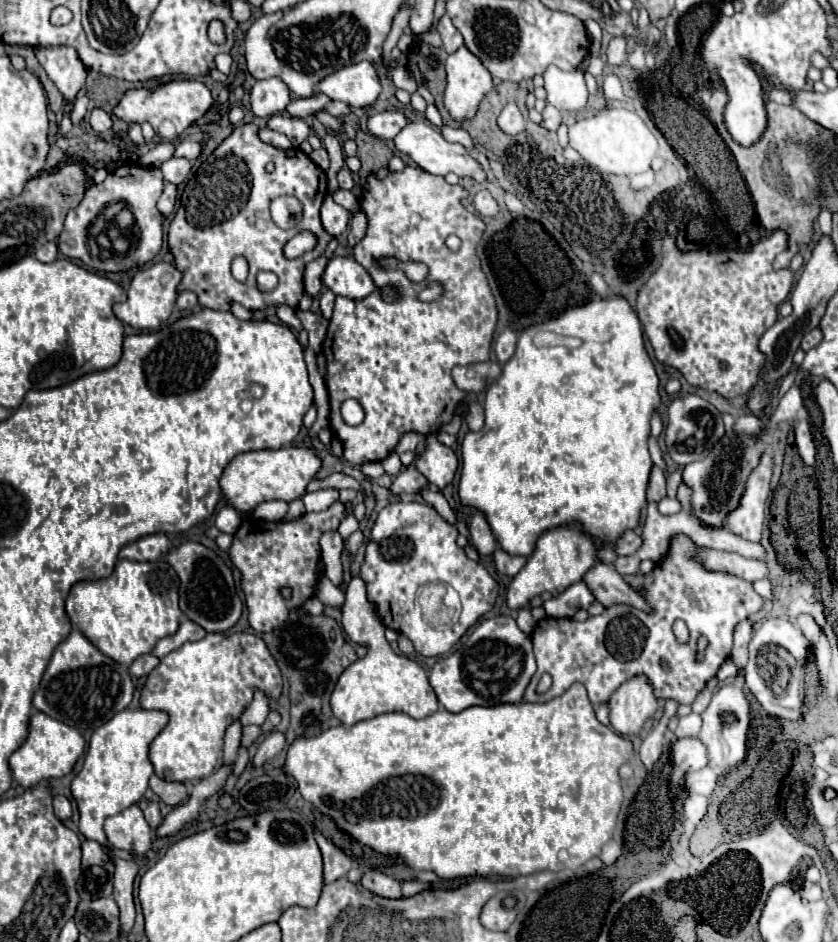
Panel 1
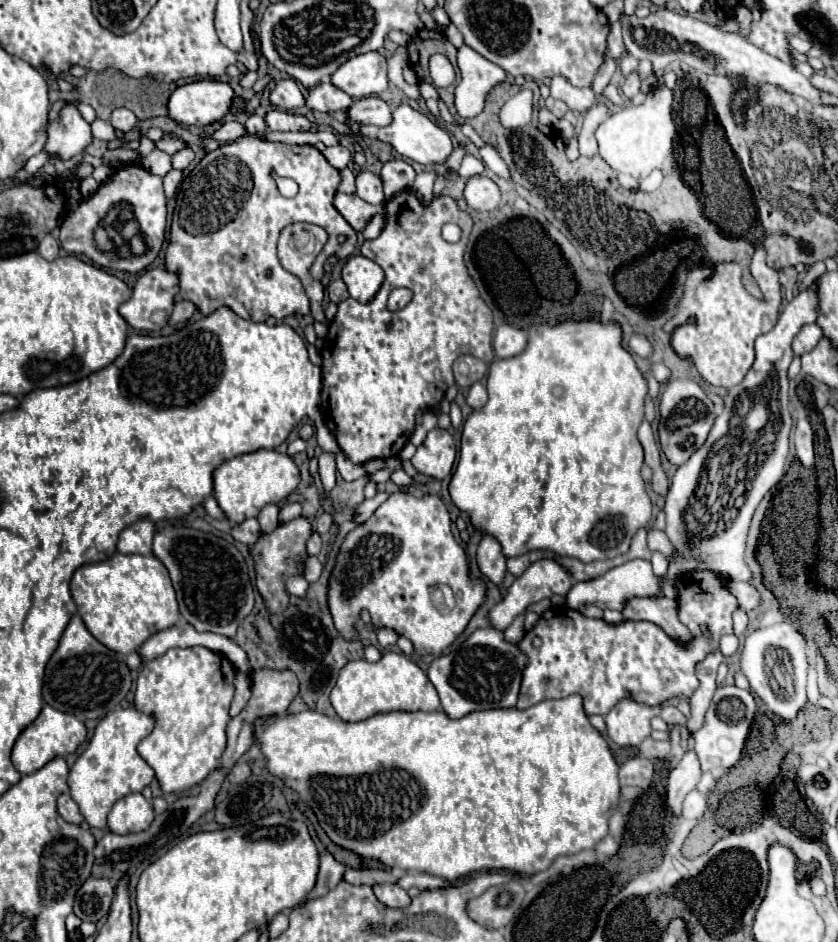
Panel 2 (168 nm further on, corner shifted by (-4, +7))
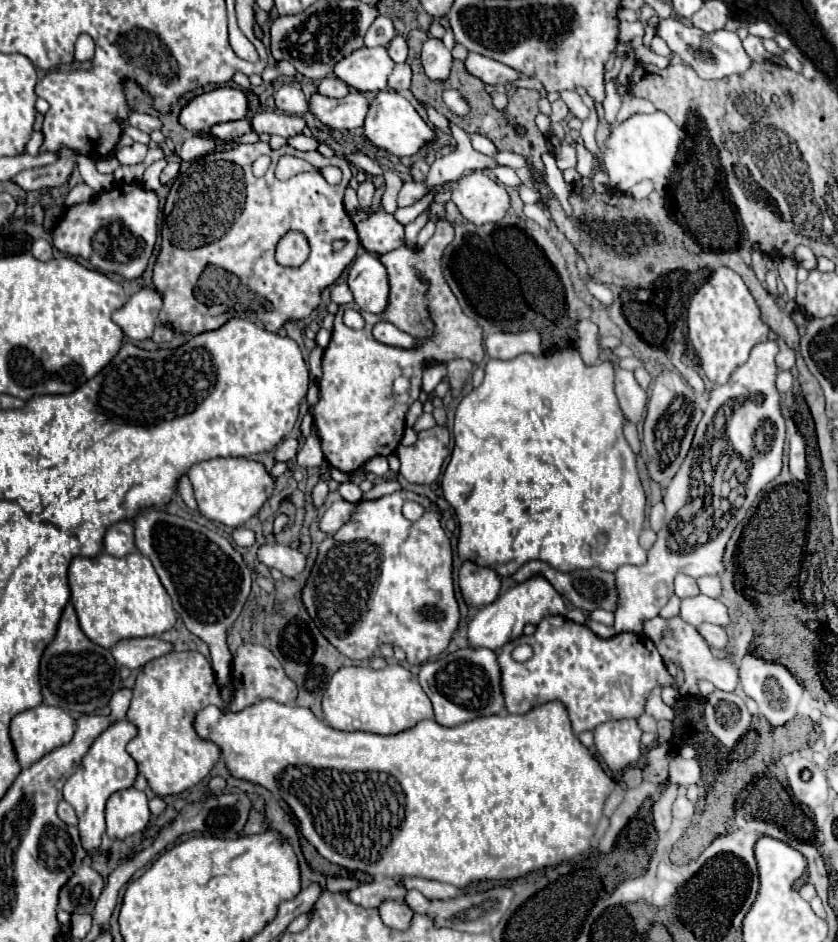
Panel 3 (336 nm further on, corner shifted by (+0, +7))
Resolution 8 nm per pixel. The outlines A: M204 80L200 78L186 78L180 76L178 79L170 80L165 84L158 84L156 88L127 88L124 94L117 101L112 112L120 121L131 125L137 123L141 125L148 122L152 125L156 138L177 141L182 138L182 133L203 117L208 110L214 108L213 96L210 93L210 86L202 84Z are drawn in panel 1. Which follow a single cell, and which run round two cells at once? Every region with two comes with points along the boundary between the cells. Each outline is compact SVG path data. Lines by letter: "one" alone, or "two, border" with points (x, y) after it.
A: one

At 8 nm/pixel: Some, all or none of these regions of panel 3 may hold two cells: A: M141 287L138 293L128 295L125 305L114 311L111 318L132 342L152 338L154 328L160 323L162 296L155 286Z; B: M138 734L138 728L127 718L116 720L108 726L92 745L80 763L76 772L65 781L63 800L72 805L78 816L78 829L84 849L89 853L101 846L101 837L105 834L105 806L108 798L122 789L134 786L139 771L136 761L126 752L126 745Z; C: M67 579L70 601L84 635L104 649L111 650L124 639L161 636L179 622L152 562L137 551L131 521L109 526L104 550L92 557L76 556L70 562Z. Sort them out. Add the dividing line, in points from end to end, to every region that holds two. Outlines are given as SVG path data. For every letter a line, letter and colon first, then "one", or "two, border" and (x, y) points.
A: one
B: one
C: two, border (136, 550), (124, 556), (114, 556), (103, 551)

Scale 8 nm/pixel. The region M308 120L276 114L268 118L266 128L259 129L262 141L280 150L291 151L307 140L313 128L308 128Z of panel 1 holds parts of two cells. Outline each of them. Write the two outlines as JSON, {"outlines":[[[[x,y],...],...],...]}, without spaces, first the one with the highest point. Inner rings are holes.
{"outlines":[[[[276,114],[268,118],[267,127],[284,134],[289,138],[294,147],[298,147],[302,142],[307,140],[313,128],[308,128],[308,120],[286,116],[286,114]]],[[[268,127],[259,129],[259,136],[262,141],[271,144],[271,146],[275,146],[280,150],[291,151],[291,149],[295,149],[292,142],[280,132],[276,132]]]]}

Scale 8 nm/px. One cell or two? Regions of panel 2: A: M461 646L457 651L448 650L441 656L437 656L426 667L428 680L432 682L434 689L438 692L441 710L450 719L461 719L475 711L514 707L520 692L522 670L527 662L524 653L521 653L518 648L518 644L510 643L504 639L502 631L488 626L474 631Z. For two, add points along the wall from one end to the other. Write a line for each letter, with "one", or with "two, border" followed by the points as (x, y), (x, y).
A: one

